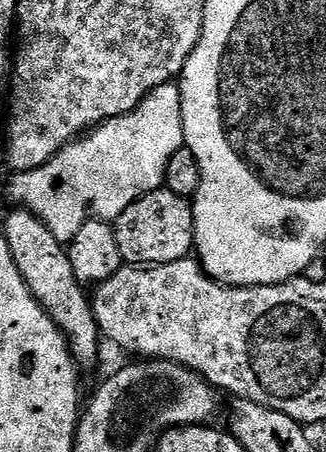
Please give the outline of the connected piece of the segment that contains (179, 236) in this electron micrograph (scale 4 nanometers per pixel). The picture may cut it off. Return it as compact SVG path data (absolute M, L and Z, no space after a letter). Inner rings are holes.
M164 186L141 196L115 221L122 261L129 266L170 264L186 259L194 251L193 206L186 197Z

